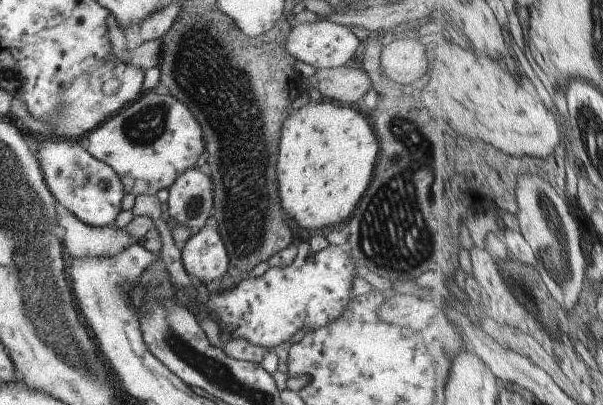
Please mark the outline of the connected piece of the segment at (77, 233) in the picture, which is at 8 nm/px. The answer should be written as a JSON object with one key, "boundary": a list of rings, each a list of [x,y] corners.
{"boundary":[[[69,213],[59,217],[58,223],[65,227],[63,250],[72,257],[111,257],[138,240],[121,228],[87,225]]]}

